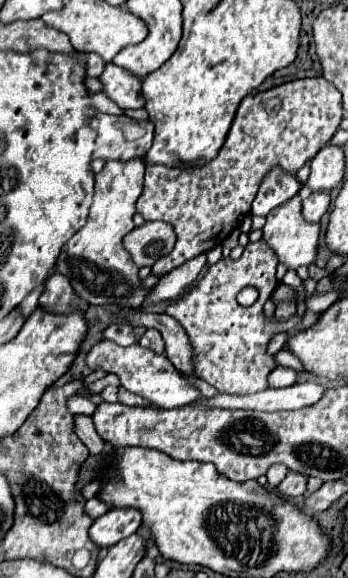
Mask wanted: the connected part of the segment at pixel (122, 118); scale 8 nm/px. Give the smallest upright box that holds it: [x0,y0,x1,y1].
[93,113,153,161]

